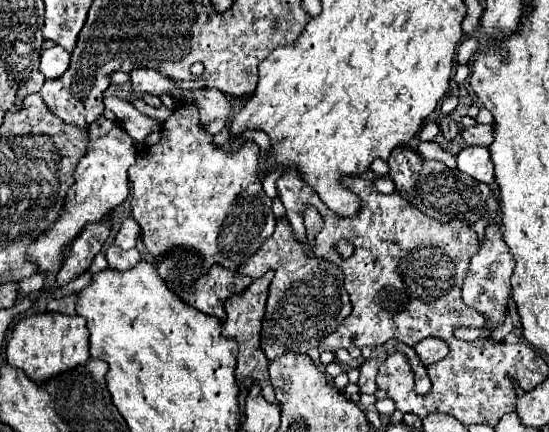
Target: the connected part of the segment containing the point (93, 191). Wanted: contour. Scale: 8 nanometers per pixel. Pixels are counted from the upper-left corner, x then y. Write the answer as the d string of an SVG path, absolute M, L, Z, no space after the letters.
M104 116L96 118L88 126L88 148L82 160L78 162L74 170L74 186L68 190L64 208L60 212L60 218L30 244L26 258L38 266L40 274L46 274L46 282L42 290L50 290L54 286L56 274L64 262L64 248L74 242L74 238L84 230L86 224L100 222L112 208L120 206L128 192L128 168L136 160L136 148L132 144L132 138L124 128L120 128L120 122L106 120Z

